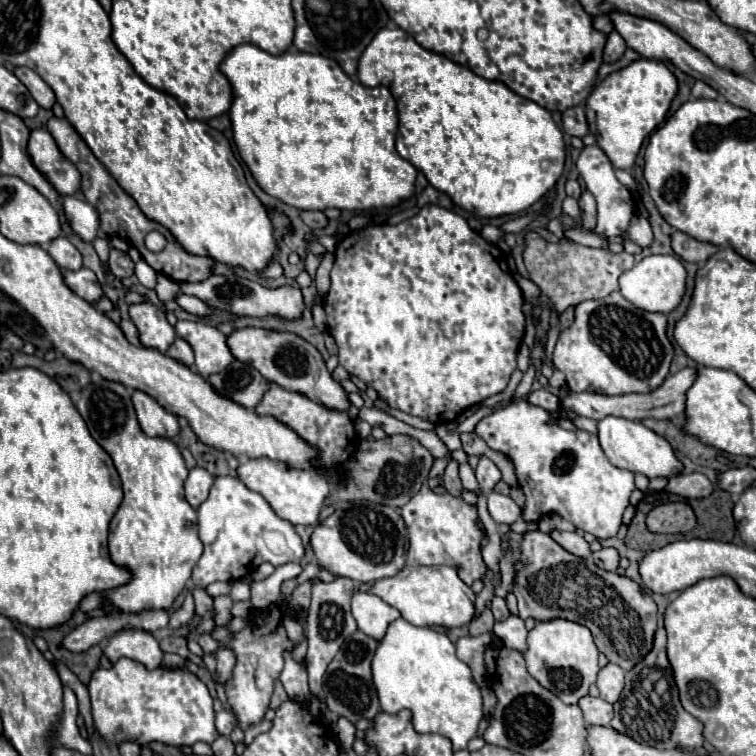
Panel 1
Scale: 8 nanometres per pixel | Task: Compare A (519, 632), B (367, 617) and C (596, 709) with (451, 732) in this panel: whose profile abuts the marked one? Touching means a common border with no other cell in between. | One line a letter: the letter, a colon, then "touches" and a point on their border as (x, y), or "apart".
A: apart
B: touches (387, 627)
C: apart

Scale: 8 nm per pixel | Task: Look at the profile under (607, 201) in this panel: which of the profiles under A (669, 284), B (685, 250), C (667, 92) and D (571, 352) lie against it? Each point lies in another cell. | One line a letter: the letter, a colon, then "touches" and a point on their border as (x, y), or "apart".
A: apart
B: apart
C: touches (606, 155)
D: apart

